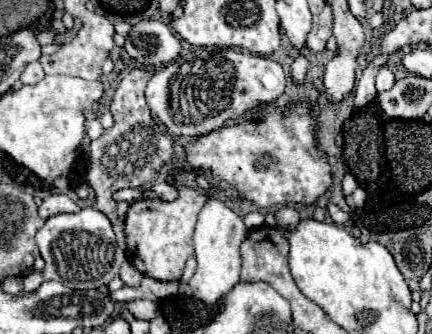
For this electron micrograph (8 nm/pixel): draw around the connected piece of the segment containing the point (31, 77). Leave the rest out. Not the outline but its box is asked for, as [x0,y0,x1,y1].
[21,62,45,86]

